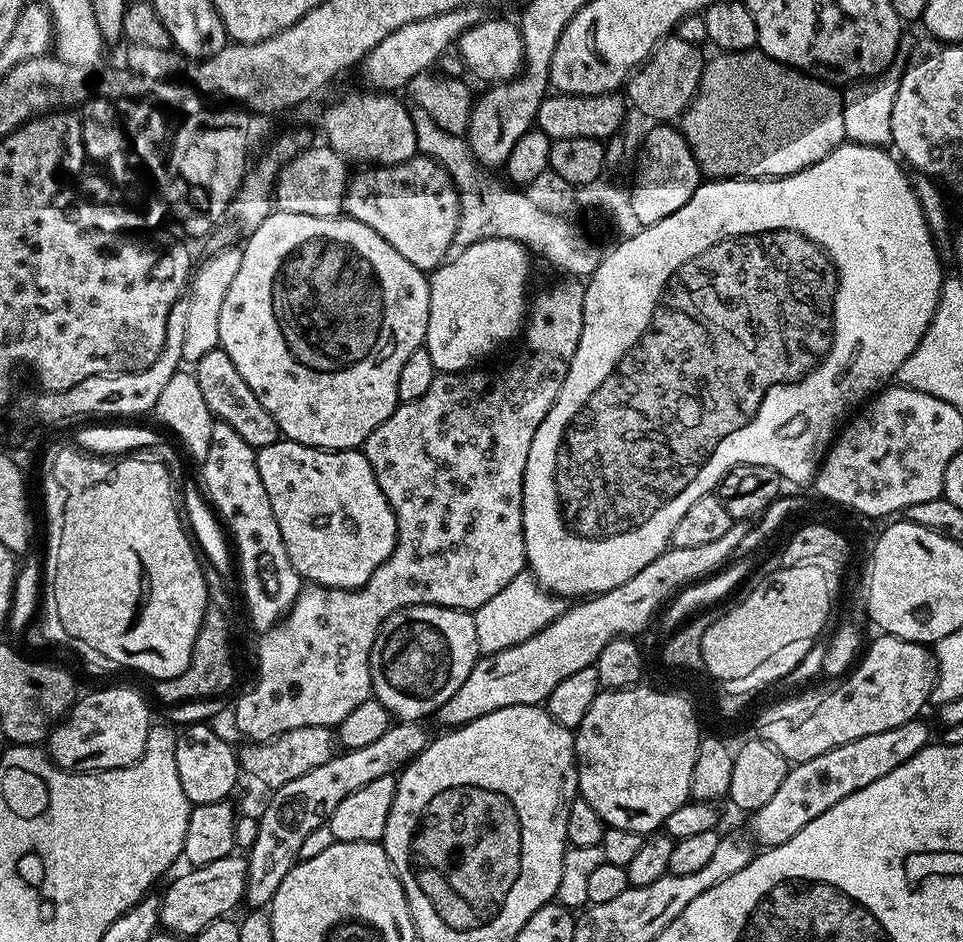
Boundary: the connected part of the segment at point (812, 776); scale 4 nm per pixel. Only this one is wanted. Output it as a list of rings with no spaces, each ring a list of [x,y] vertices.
[[[920,718],[908,720],[902,726],[894,726],[894,730],[866,734],[866,738],[846,742],[834,750],[826,750],[826,754],[818,754],[818,758],[810,758],[810,762],[789,767],[782,786],[778,786],[778,794],[750,816],[764,846],[785,844],[802,826],[814,822],[818,814],[826,814],[826,810],[842,802],[842,798],[862,790],[862,786],[870,786],[870,782],[878,782],[878,778],[890,774],[894,766],[902,766],[902,762],[914,758],[918,750],[927,748],[930,737],[922,721]]]

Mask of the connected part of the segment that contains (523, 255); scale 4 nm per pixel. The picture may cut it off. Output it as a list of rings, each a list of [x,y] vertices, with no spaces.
[[[506,238],[482,240],[475,247],[463,250],[457,260],[445,262],[431,273],[430,314],[426,347],[437,373],[469,371],[483,356],[488,356],[499,344],[521,335],[530,308],[528,275],[532,272],[533,257],[527,247]]]

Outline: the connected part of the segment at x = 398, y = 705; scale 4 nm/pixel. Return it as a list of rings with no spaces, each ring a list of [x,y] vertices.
[[[409,604],[398,609],[382,622],[378,634],[374,638],[374,646],[370,654],[370,674],[372,675],[372,696],[386,710],[392,713],[397,721],[423,721],[423,716],[439,713],[440,707],[466,682],[470,670],[481,655],[476,637],[476,617],[472,612],[464,612],[461,608],[443,608],[437,604]]]

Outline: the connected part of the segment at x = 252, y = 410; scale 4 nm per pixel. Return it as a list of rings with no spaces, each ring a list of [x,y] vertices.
[[[218,346],[210,350],[210,354],[202,354],[202,358],[194,365],[194,375],[213,417],[226,422],[226,426],[235,430],[250,447],[259,450],[281,439],[278,422],[274,422],[266,406],[262,406],[262,402],[254,398],[254,390],[246,386],[246,378],[238,374],[238,366],[230,362],[230,354],[226,354],[224,348]]]

